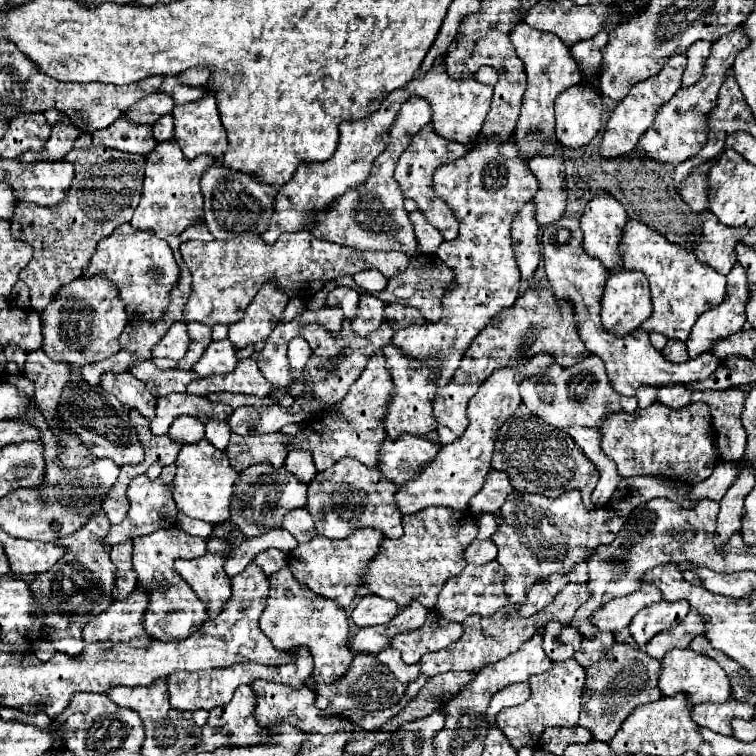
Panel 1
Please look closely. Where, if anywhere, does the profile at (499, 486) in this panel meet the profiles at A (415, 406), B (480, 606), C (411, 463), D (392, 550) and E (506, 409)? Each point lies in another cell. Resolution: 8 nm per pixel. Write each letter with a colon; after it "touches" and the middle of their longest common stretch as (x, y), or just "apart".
A: apart
B: apart
C: apart
D: touches (471, 512)
E: touches (478, 490)

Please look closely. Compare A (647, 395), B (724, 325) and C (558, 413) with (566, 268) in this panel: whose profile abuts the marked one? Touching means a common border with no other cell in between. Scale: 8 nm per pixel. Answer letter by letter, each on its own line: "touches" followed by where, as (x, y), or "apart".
A: touches (645, 385)
B: touches (701, 355)
C: touches (608, 378)

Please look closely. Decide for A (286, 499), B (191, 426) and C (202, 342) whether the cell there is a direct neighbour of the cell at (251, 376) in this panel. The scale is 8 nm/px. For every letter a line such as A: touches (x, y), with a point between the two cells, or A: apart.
A: apart
B: apart
C: apart

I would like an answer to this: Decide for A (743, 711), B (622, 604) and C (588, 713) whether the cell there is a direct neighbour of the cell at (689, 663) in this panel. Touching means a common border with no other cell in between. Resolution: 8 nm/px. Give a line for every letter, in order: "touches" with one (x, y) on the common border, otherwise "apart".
A: touches (711, 702)
B: apart
C: touches (657, 679)

